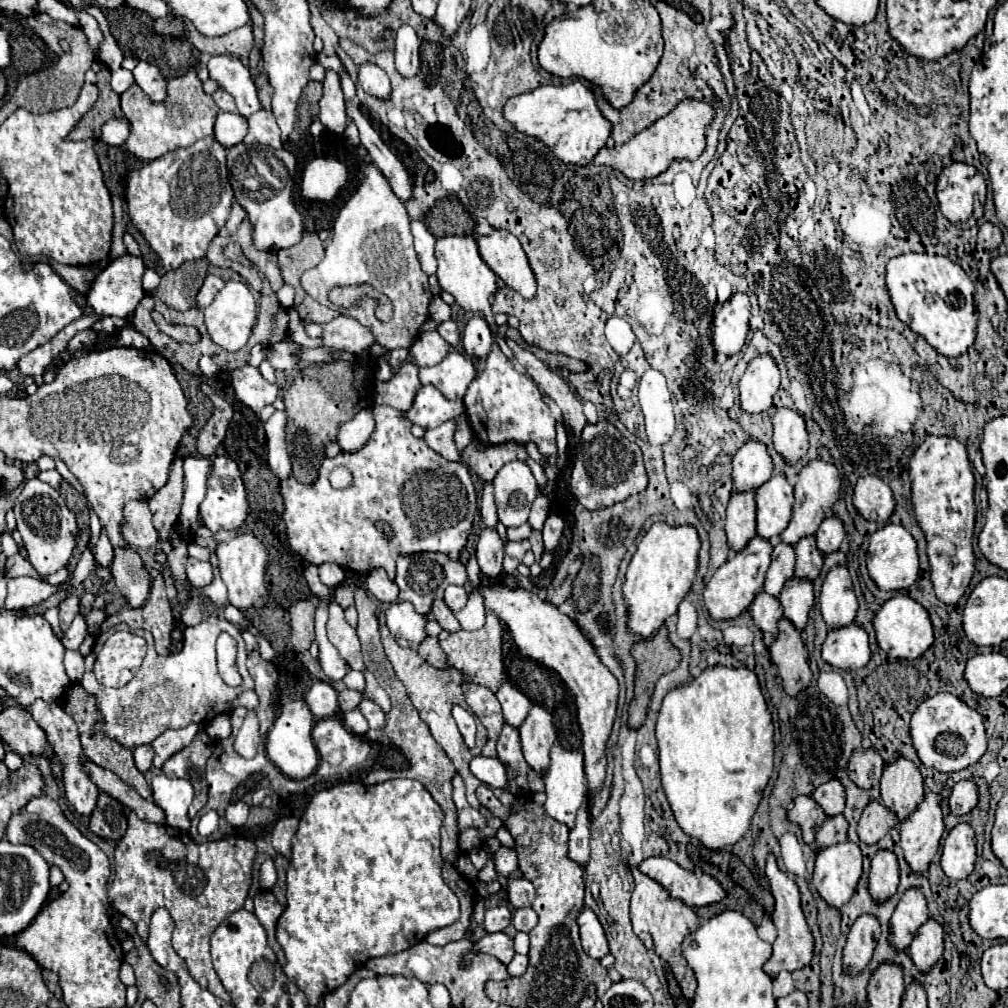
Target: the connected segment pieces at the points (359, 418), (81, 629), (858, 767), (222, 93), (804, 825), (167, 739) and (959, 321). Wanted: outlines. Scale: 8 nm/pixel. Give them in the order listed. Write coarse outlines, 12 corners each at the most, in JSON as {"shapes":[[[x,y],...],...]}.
{"shapes":[[[373,409],[339,427],[343,453],[357,453],[375,431]],[[79,613],[63,635],[65,649],[79,649],[89,625]],[[875,747],[855,749],[849,777],[871,789],[883,773],[883,757]],[[225,89],[213,93],[223,111],[235,111],[235,99]],[[799,795],[787,817],[815,841],[827,815],[811,795]],[[201,725],[168,729],[151,745],[153,767],[189,745]],[[947,257],[887,263],[897,317],[945,357],[975,341],[975,285]]]}

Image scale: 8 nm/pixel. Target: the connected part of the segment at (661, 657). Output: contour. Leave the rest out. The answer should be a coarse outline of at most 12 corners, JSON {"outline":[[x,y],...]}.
{"outline":[[667,625],[631,647],[637,661],[629,727],[647,715],[653,687],[681,663]]}

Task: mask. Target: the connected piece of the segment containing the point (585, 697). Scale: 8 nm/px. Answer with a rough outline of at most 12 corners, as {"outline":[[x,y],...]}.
{"outline":[[525,587],[479,593],[523,657],[577,701],[585,777],[603,787],[619,683],[581,629]]}

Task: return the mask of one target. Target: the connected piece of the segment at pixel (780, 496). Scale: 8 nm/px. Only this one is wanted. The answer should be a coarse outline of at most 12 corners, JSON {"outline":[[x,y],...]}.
{"outline":[[785,475],[757,489],[757,533],[789,525],[795,489]]}

